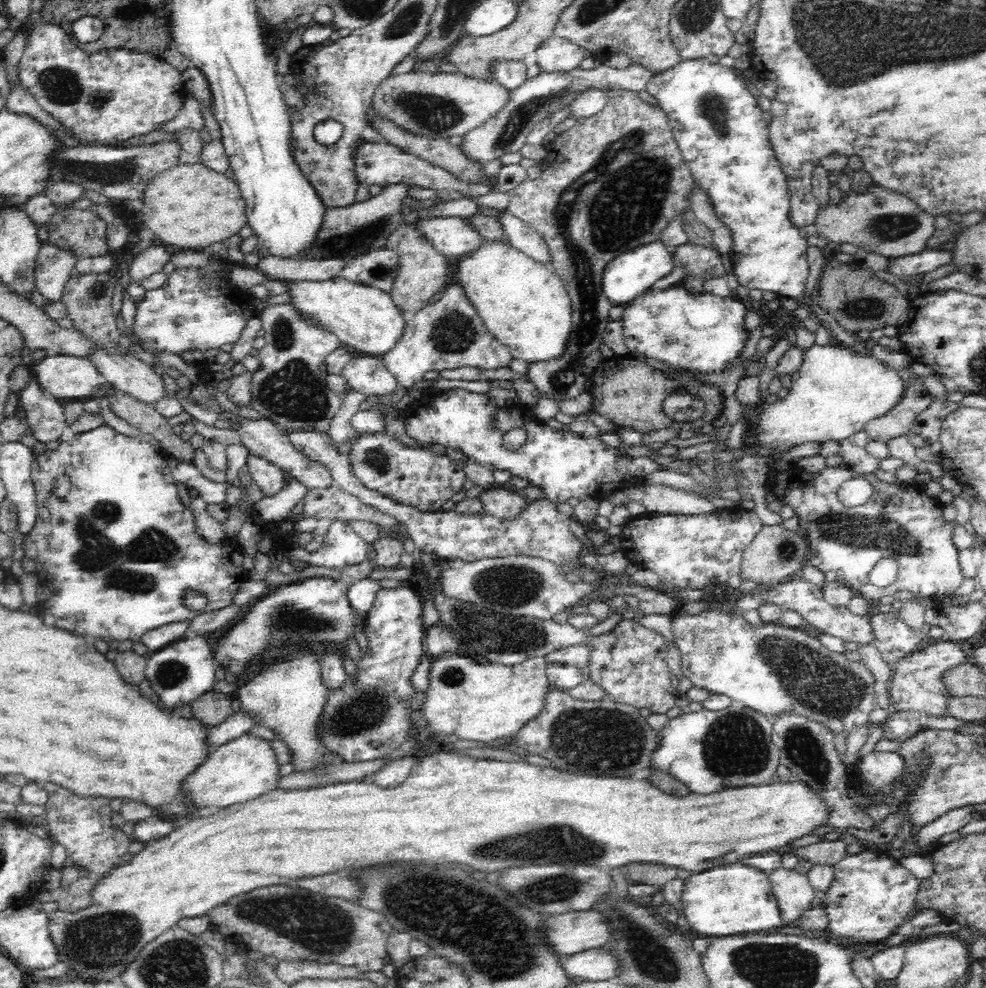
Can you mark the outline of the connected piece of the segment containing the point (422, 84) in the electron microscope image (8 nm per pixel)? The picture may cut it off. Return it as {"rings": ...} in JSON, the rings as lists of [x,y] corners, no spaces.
{"rings":[[[412,70],[406,74],[394,74],[386,78],[372,100],[374,116],[380,120],[390,120],[394,126],[406,134],[434,140],[450,140],[452,136],[466,136],[488,118],[496,116],[506,102],[508,90],[502,84],[480,82],[464,74],[428,74]]]}

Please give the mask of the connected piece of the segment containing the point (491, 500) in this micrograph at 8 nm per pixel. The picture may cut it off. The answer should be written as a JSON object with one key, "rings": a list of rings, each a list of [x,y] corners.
{"rings":[[[512,488],[488,490],[480,496],[480,500],[488,516],[494,516],[504,522],[514,522],[516,518],[522,518],[532,504],[524,498],[522,492],[516,492]]]}

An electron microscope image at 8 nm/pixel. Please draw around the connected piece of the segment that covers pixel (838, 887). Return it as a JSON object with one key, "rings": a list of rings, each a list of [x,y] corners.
{"rings":[[[870,848],[866,852],[848,854],[834,866],[834,874],[836,880],[822,902],[822,908],[830,916],[828,932],[842,938],[854,938],[856,944],[874,944],[890,938],[902,922],[914,916],[910,914],[910,906],[918,902],[922,882],[886,852],[882,854]]]}

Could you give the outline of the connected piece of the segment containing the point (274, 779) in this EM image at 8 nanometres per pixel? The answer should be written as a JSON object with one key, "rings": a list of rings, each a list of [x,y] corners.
{"rings":[[[244,734],[220,748],[216,748],[210,758],[186,780],[186,792],[200,804],[210,806],[214,810],[224,810],[230,806],[238,806],[242,802],[272,794],[280,788],[280,766],[278,754],[274,750],[274,742],[260,738],[256,734]]]}

